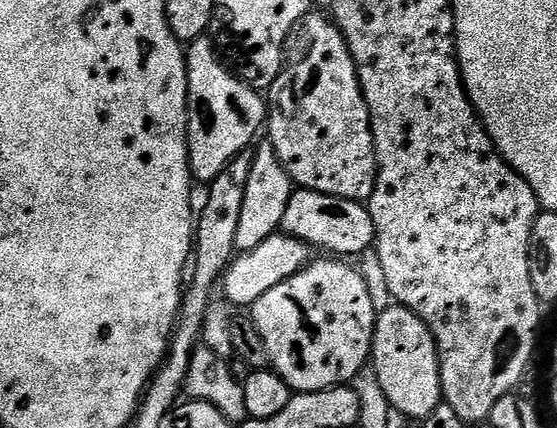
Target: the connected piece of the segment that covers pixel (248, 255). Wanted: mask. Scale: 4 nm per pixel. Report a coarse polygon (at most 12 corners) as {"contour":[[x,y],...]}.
{"contour":[[283,233],[237,254],[223,298],[251,308],[313,262],[313,248]]}

